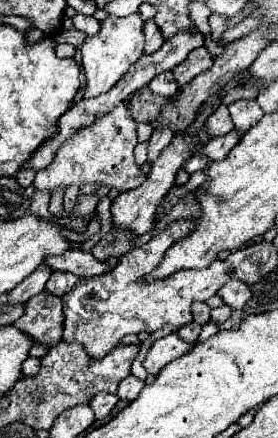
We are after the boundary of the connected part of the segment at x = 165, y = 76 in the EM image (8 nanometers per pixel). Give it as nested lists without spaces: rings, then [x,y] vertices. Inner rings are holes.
[[[169,71],[169,73],[161,73],[161,75],[153,77],[153,81],[149,83],[149,89],[161,97],[175,97],[175,93],[179,91],[179,85],[173,79],[173,73]]]

